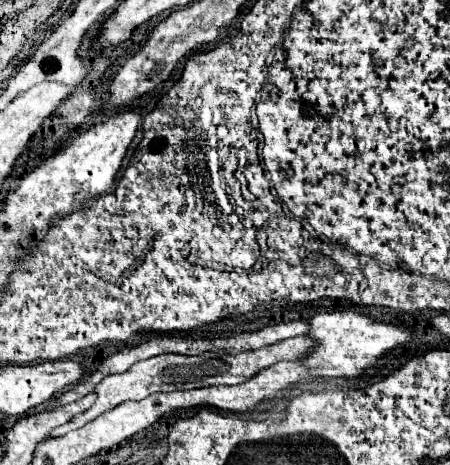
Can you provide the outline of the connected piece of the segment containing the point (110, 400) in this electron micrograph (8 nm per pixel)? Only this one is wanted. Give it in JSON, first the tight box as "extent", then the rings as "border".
{"extent":[50,337,316,437],"border":[[[294,337],[294,339],[286,339],[286,341],[274,343],[270,347],[262,347],[258,351],[248,351],[248,353],[234,353],[234,355],[232,353],[200,353],[200,355],[194,355],[194,357],[168,353],[168,355],[160,355],[160,357],[152,357],[152,359],[134,363],[124,373],[104,377],[94,389],[94,393],[98,395],[96,403],[88,411],[76,415],[64,427],[58,427],[56,431],[52,431],[50,437],[64,435],[72,429],[84,427],[86,423],[94,421],[98,415],[114,409],[116,405],[120,405],[124,401],[140,401],[140,399],[148,397],[152,393],[184,391],[184,389],[198,389],[198,387],[210,387],[210,385],[240,385],[240,383],[252,379],[252,375],[260,373],[262,369],[272,367],[274,363],[304,359],[304,355],[308,351],[312,351],[312,347],[316,347],[316,339],[312,339],[312,337]]]}

